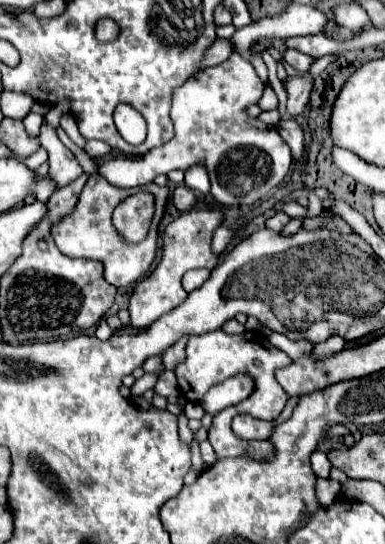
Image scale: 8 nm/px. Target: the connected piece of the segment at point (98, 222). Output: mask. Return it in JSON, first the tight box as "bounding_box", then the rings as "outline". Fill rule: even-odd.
{"bounding_box":[51,174,167,286],"outline":[[[91,174],[91,178],[87,180],[79,202],[75,204],[75,210],[71,210],[71,214],[67,214],[65,218],[61,218],[59,222],[51,224],[51,234],[53,240],[57,244],[57,248],[65,254],[65,256],[73,258],[84,258],[90,260],[99,260],[105,266],[105,280],[113,286],[127,286],[137,282],[139,278],[143,278],[149,272],[151,262],[155,260],[157,254],[157,226],[159,220],[165,212],[165,200],[167,200],[167,186],[159,188],[157,184],[148,184],[148,192],[154,196],[155,212],[153,216],[153,224],[149,226],[147,238],[143,242],[127,242],[121,238],[121,234],[115,230],[111,216],[115,206],[125,200],[133,190],[127,188],[117,188],[113,184],[109,184],[105,178],[101,178],[99,174]]]}

